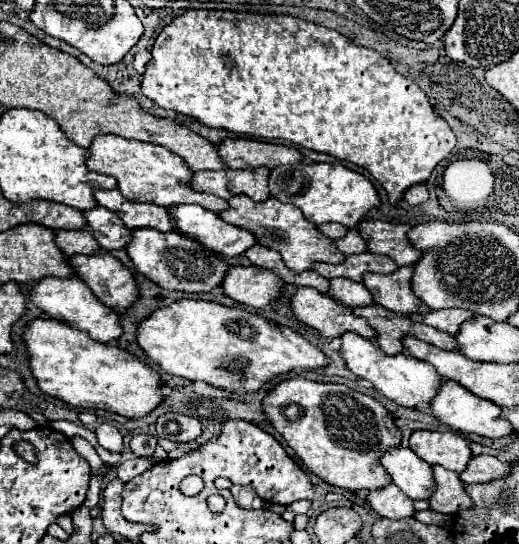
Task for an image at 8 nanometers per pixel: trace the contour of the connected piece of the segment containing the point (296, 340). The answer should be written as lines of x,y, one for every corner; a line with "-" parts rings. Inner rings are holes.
182,299
172,303
170,307
162,307
148,317
138,329
138,345
146,351
150,359
154,359
166,373
190,379
190,381
204,381
214,387
226,389
230,393
256,393
268,381
278,375
290,373
294,369
322,369
330,363
330,359
298,335
292,329
284,329
274,325
266,319
260,319
254,313
244,309
230,309
212,301
198,301
198,299

